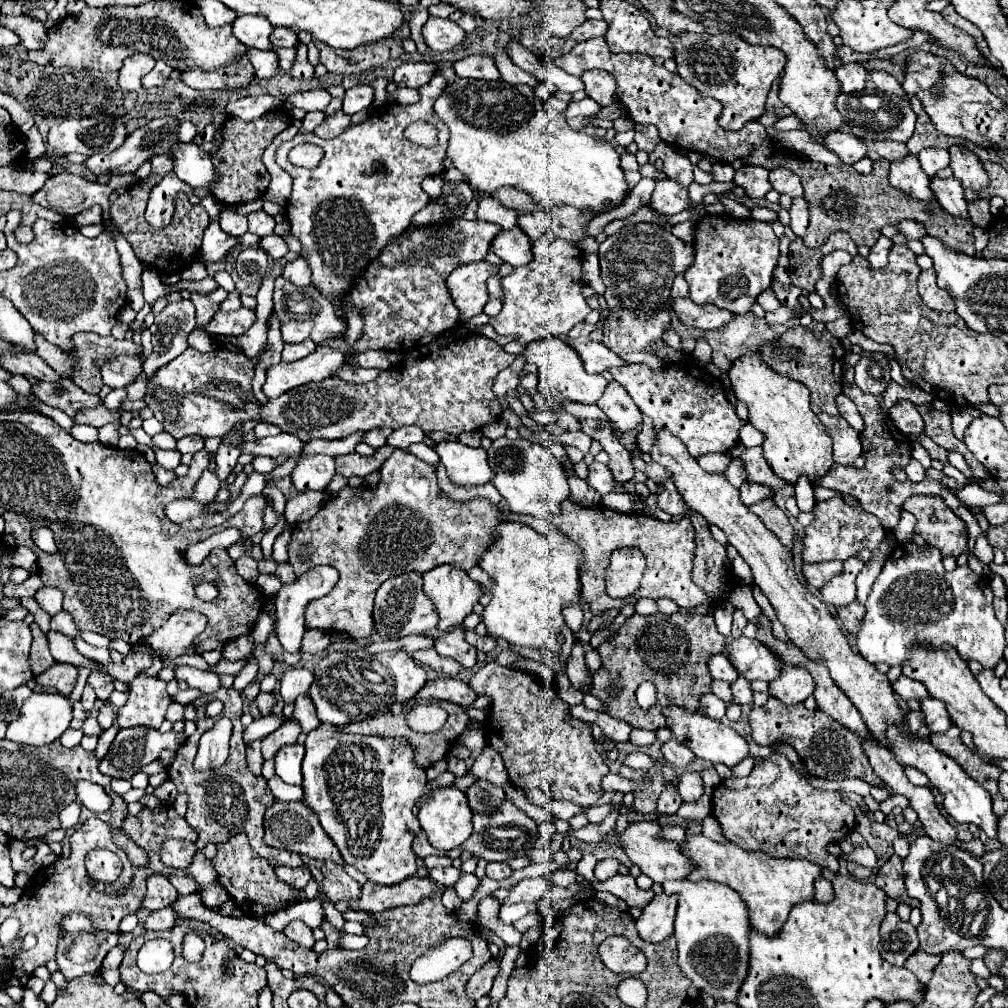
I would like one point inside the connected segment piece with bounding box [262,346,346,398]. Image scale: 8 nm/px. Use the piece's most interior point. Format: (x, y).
(324, 362)

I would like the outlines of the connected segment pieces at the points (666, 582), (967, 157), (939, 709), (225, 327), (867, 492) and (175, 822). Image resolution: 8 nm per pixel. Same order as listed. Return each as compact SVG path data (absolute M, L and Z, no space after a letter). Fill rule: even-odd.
M564 500L560 506L562 514L558 518L552 518L550 522L562 532L566 534L572 542L580 544L584 554L586 554L586 562L582 564L582 596L584 600L590 604L590 610L594 614L600 614L608 608L622 608L626 604L636 604L640 598L670 598L674 600L678 606L692 610L696 606L708 604L714 606L714 600L710 596L704 596L704 592L700 592L700 588L694 584L692 580L692 562L694 562L694 550L696 550L696 530L690 524L690 520L682 518L678 522L662 522L654 516L642 514L642 512L632 512L632 514L618 514L614 510L604 508L602 504L598 506L582 506L578 502L572 500ZM624 546L634 546L638 550L642 550L642 554L648 560L648 568L646 568L646 580L641 580L640 590L634 593L634 596L628 596L624 600L614 600L606 594L606 568L610 564L610 554L616 548L624 548Z
M958 144L950 148L950 168L954 178L962 180L964 188L972 188L974 192L988 188L988 172L984 172L984 164L966 146Z
M926 698L920 702L922 714L926 716L926 724L930 732L946 732L952 726L952 718L948 716L946 704L936 698Z
M238 308L236 312L216 312L212 322L204 326L208 334L222 334L222 336L240 336L256 322L256 310Z
M890 382L888 390L882 396L864 394L856 384L852 384L852 386L844 384L844 394L850 400L856 402L856 406L858 406L858 410L860 410L860 414L862 414L862 418L866 422L866 430L864 430L864 434L860 434L862 442L861 456L865 459L865 465L862 470L856 470L856 468L842 470L842 478L838 478L838 480L842 480L844 484L828 484L828 474L822 480L816 480L816 482L820 486L824 486L824 488L832 488L832 490L838 490L842 494L852 494L854 498L858 498L862 502L862 508L866 512L872 512L880 520L882 528L888 534L892 534L896 524L898 524L898 518L900 518L900 506L906 502L906 498L910 498L912 494L916 494L922 488L924 488L924 494L940 494L940 496L946 498L946 492L940 486L942 484L950 484L950 482L946 482L946 480L938 480L938 482L936 480L924 480L920 484L914 484L914 490L912 490L912 482L898 482L898 480L892 478L890 470L894 466L906 466L908 464L910 452L912 452L912 442L896 426L892 426L888 414L884 414L880 410L886 410L896 400L902 399L910 400L916 405L931 403L934 396L924 392L924 390L920 390L920 388L914 388L914 386L904 388L904 386L896 384L896 382Z
M168 808L164 812L158 810L144 810L138 816L128 816L122 824L124 832L128 832L134 842L144 848L146 852L154 852L156 842L176 838L176 840L190 840L196 842L196 830L176 814L174 808ZM146 816L146 818L144 818Z

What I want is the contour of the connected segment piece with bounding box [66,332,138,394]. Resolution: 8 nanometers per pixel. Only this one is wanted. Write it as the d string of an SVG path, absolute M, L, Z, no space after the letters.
M91 332L78 333L72 338L72 352L66 352L66 356L70 358L70 362L74 364L70 378L72 378L72 382L74 382L76 386L80 386L84 392L98 394L98 392L102 390L102 386L104 386L102 376L100 376L100 368L102 368L108 360L112 360L112 358L116 358L116 356L136 354L136 352L138 352L138 348L134 346L132 340L116 340L112 335L100 336L100 334Z

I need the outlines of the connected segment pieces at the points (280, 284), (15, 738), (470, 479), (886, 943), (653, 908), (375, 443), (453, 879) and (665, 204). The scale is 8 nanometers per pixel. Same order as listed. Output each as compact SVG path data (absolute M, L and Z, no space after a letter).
M282 276L276 278L276 288L274 288L274 312L282 320L282 338L288 344L300 344L306 338L314 340L316 344L322 344L324 340L330 338L340 338L346 332L344 320L336 314L332 304L312 286L294 286Z
M32 692L22 704L20 716L8 724L6 738L18 744L50 744L70 726L72 704L58 692Z
M440 442L434 450L440 454L448 478L456 486L480 486L494 476L482 448L468 448L462 442Z
M888 912L880 928L880 954L894 966L902 966L918 950L916 928L896 912Z
M658 894L644 908L642 916L636 920L638 934L646 942L662 942L674 932L676 916L676 894Z
M376 428L376 430L370 430L366 436L364 436L364 442L370 444L372 448L380 448L386 444L386 438L392 434L390 428Z
M448 866L448 868L432 868L432 870L430 870L430 876L432 876L438 884L452 888L452 886L458 882L458 878L462 876L462 870L460 870L460 868L454 868L454 866Z
M656 180L656 188L652 194L652 202L650 206L660 212L660 214L678 214L686 208L692 206L688 192L684 188L680 188L674 180Z

